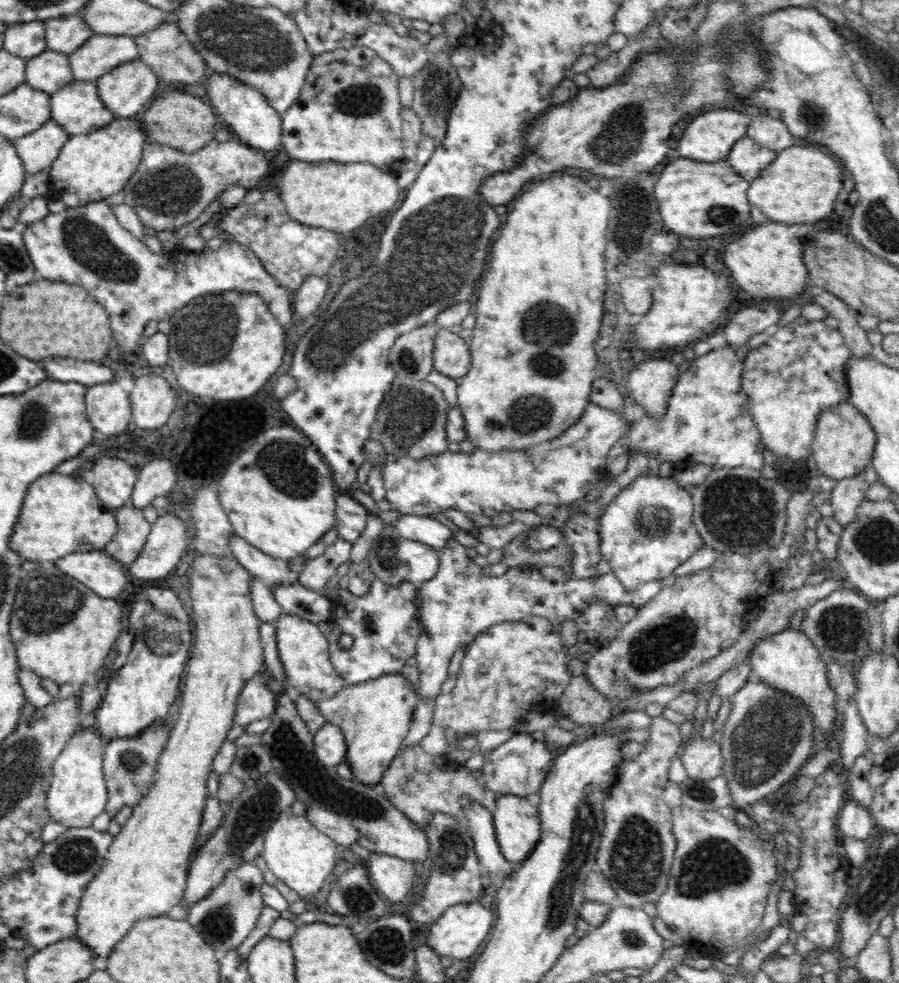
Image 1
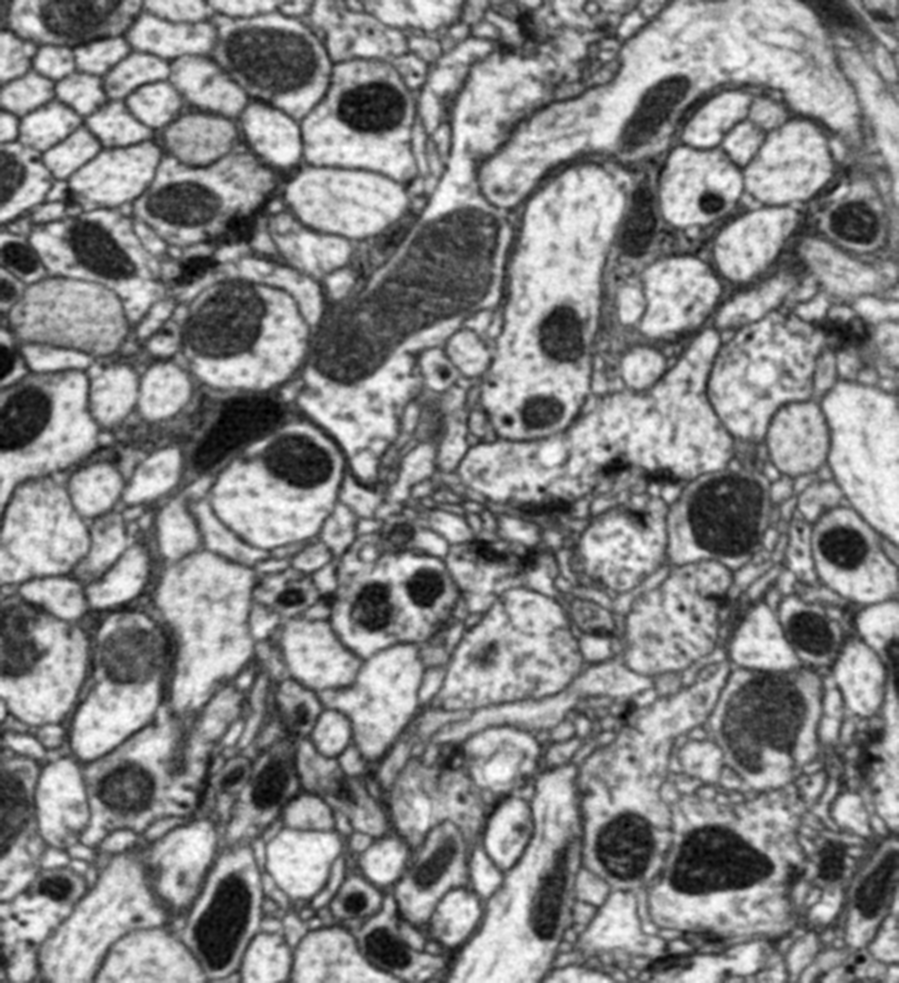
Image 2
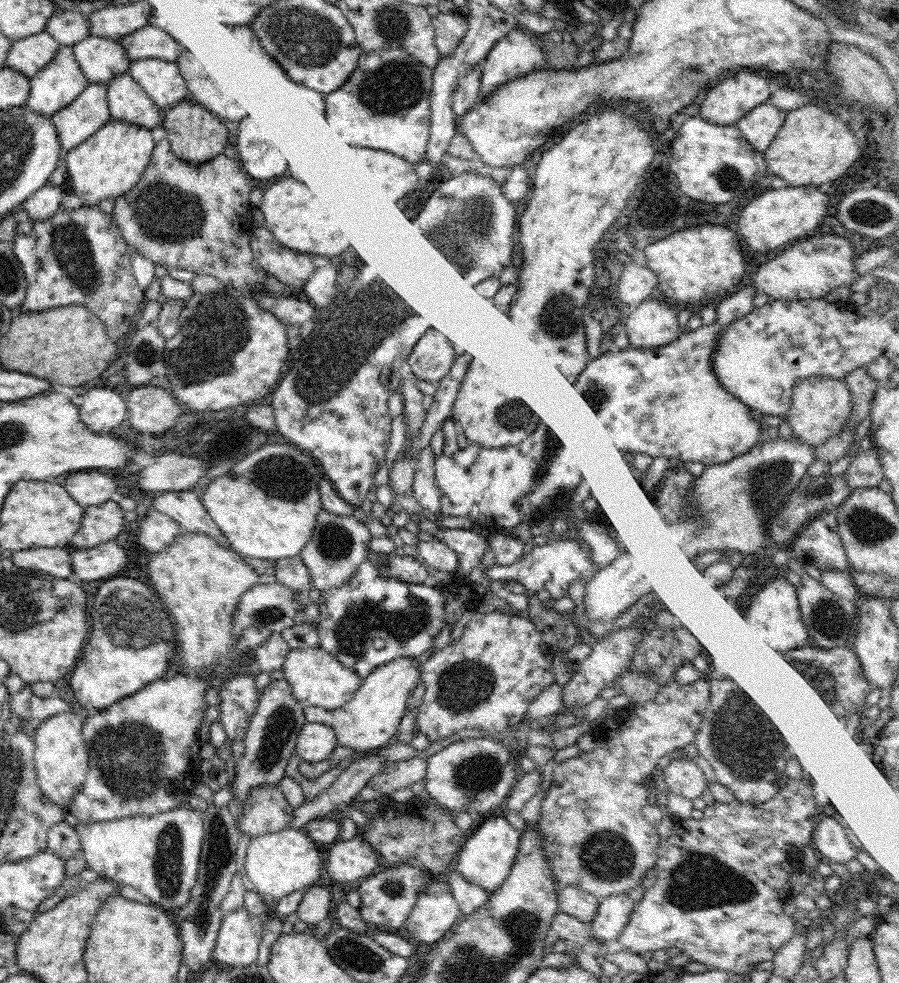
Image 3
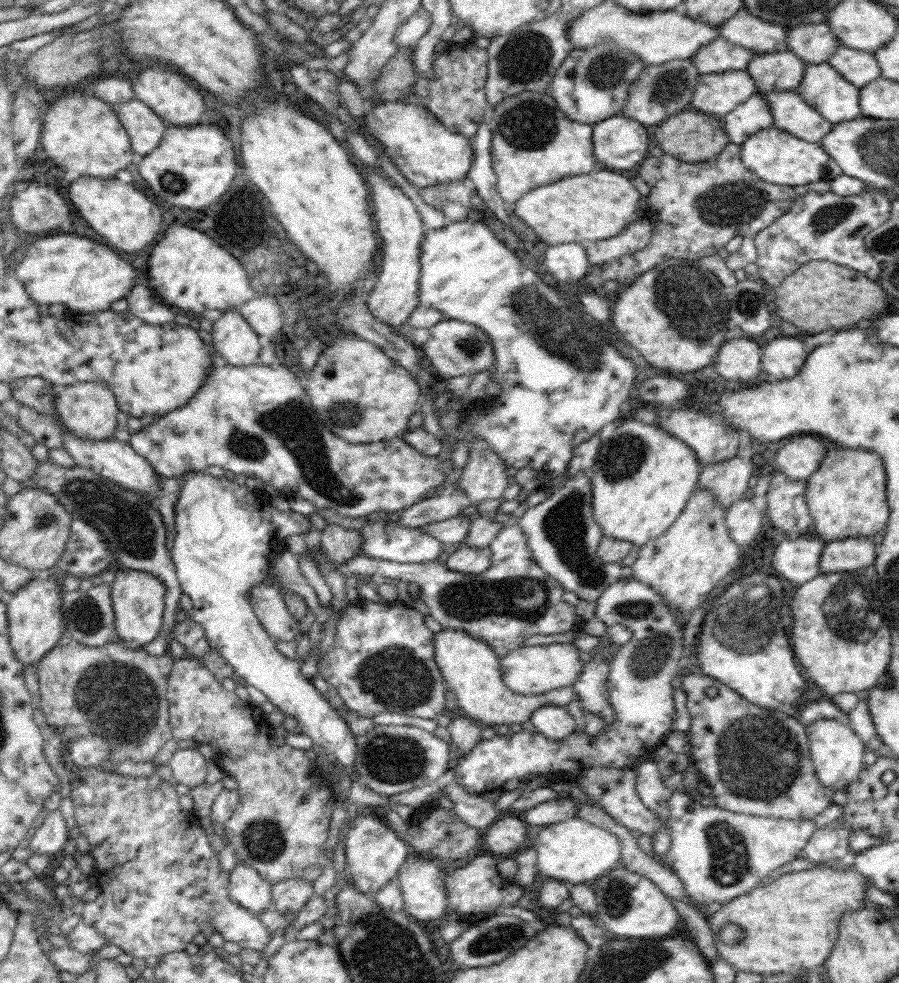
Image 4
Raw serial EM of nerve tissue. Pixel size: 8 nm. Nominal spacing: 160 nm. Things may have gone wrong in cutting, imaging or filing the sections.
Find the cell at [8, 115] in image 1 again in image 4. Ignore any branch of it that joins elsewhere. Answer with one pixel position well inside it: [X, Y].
[835, 99]

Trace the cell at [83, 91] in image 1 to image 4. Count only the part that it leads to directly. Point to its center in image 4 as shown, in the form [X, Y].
[754, 115]

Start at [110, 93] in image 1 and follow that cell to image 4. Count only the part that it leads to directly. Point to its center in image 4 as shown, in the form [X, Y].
[717, 94]

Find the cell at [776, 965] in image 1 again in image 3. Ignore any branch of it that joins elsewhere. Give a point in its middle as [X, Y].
[787, 962]

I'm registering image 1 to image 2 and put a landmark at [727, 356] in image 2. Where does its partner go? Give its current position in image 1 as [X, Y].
[754, 351]

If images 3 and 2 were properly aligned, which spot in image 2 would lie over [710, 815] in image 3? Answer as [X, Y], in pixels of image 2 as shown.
[726, 796]

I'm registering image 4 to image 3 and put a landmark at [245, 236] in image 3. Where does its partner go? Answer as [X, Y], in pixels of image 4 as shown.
[650, 220]

